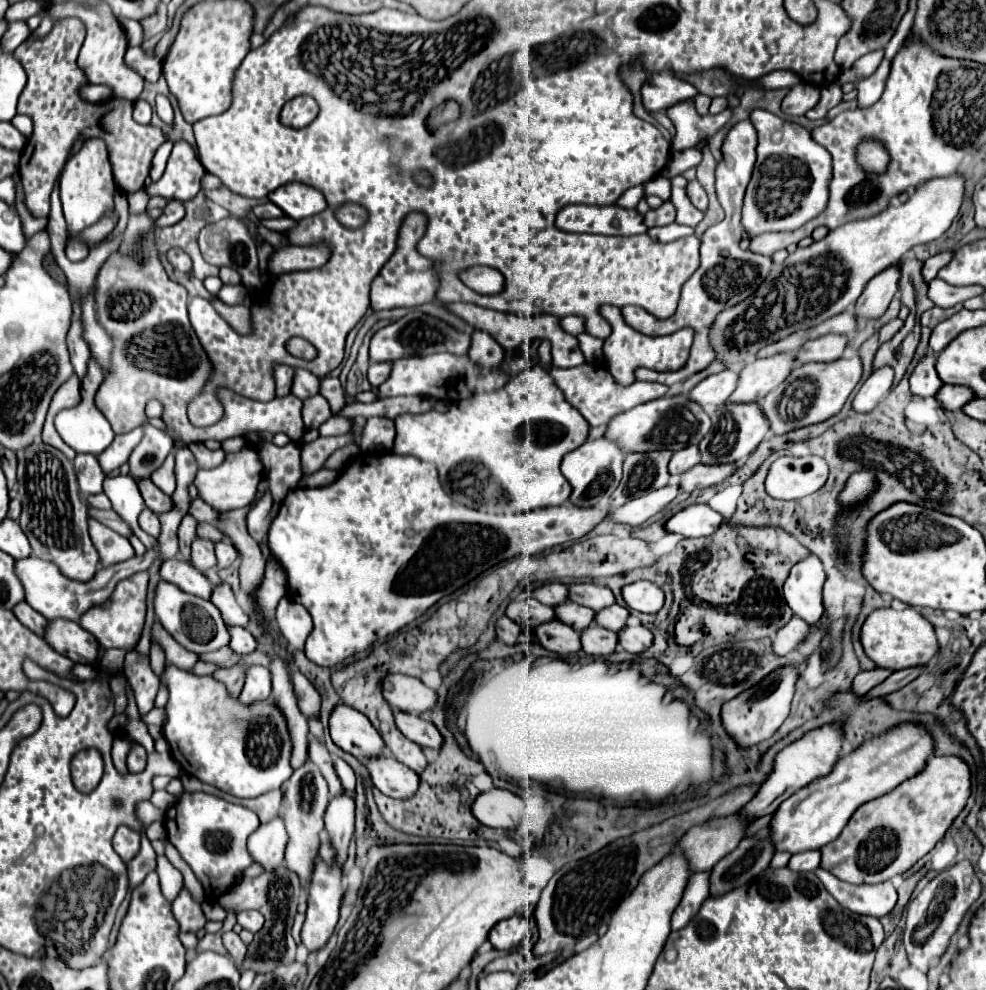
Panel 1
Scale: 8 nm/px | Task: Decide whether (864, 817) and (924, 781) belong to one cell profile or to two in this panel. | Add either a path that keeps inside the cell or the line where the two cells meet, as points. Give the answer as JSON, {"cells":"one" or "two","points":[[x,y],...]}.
{"cells":"one","points":[[894,798]]}

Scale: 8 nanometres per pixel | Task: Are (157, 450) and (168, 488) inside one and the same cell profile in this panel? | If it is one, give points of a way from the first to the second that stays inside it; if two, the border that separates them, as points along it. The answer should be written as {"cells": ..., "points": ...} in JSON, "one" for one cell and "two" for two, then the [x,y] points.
{"cells":"two","points":[[151,480],[152,475],[164,464],[166,457],[171,452],[174,451]]}

